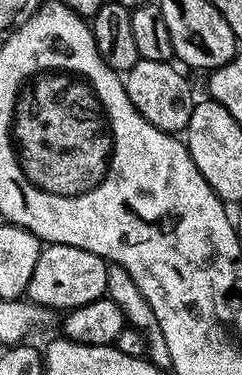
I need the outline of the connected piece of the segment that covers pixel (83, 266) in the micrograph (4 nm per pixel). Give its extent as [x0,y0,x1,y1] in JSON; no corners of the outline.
[27,244,109,310]

